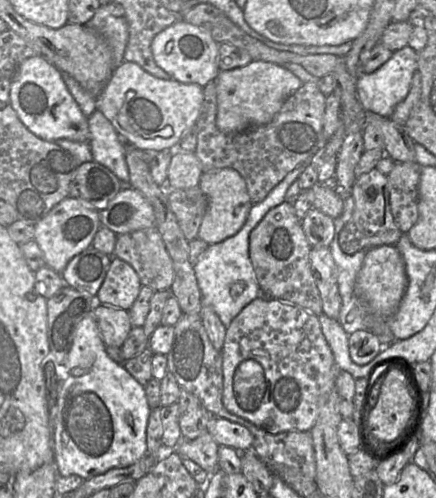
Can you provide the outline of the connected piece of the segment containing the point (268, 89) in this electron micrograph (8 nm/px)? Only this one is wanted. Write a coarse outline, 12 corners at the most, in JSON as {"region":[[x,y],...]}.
{"region":[[283,65],[222,70],[216,124],[223,133],[270,122],[304,83]]}

